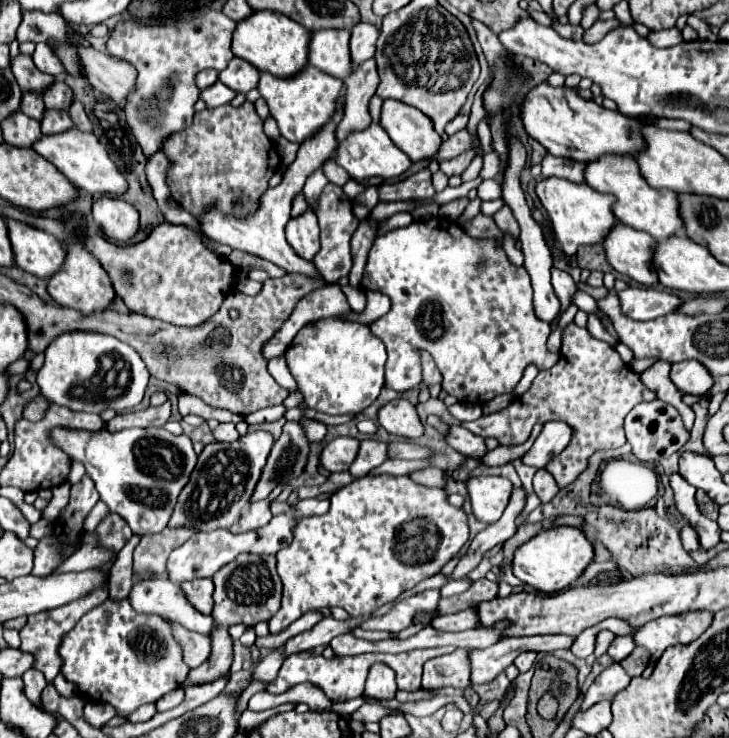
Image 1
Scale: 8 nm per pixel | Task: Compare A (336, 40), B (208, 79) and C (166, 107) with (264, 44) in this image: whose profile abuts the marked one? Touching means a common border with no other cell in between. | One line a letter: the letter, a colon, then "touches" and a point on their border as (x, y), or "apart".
A: touches (308, 48)
B: apart
C: touches (231, 40)

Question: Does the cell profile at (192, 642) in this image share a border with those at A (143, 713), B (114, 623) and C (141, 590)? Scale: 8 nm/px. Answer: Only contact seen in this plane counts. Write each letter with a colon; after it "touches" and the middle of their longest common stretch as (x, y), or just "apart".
A: apart
B: touches (179, 645)
C: touches (186, 627)

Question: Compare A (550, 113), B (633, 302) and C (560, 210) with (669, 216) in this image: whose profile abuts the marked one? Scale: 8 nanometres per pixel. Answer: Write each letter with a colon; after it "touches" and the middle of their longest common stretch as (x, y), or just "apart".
A: touches (609, 153)
B: apart
C: touches (604, 193)

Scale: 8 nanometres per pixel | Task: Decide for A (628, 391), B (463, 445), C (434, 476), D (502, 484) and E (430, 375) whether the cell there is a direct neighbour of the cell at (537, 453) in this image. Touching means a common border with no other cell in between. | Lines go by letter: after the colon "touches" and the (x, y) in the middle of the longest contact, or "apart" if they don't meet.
A: touches (570, 437)
B: apart
C: apart
D: apart
E: apart

